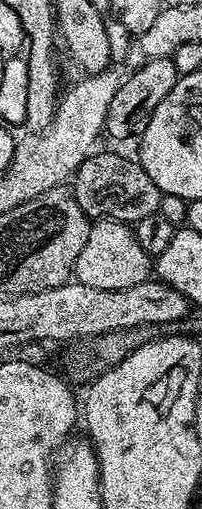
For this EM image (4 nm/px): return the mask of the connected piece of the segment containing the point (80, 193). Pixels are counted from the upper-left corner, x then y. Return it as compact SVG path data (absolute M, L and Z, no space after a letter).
M95 152L80 164L72 179L72 189L76 204L80 204L87 218L110 218L114 222L133 224L144 220L144 216L158 213L162 203L162 190L152 184L152 176L144 172L142 163L130 158L125 158L122 154Z

